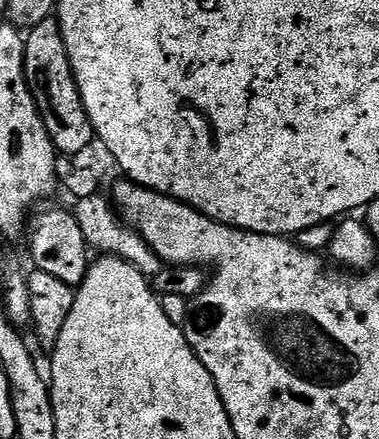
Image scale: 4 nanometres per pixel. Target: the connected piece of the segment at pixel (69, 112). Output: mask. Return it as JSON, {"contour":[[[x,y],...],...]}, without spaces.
{"contour":[[[55,16],[31,26],[24,39],[24,70],[34,103],[40,112],[42,123],[54,143],[57,154],[80,153],[94,141],[92,124],[88,122],[82,95],[76,86],[74,71],[70,67],[70,55],[62,39],[60,22]]]}

